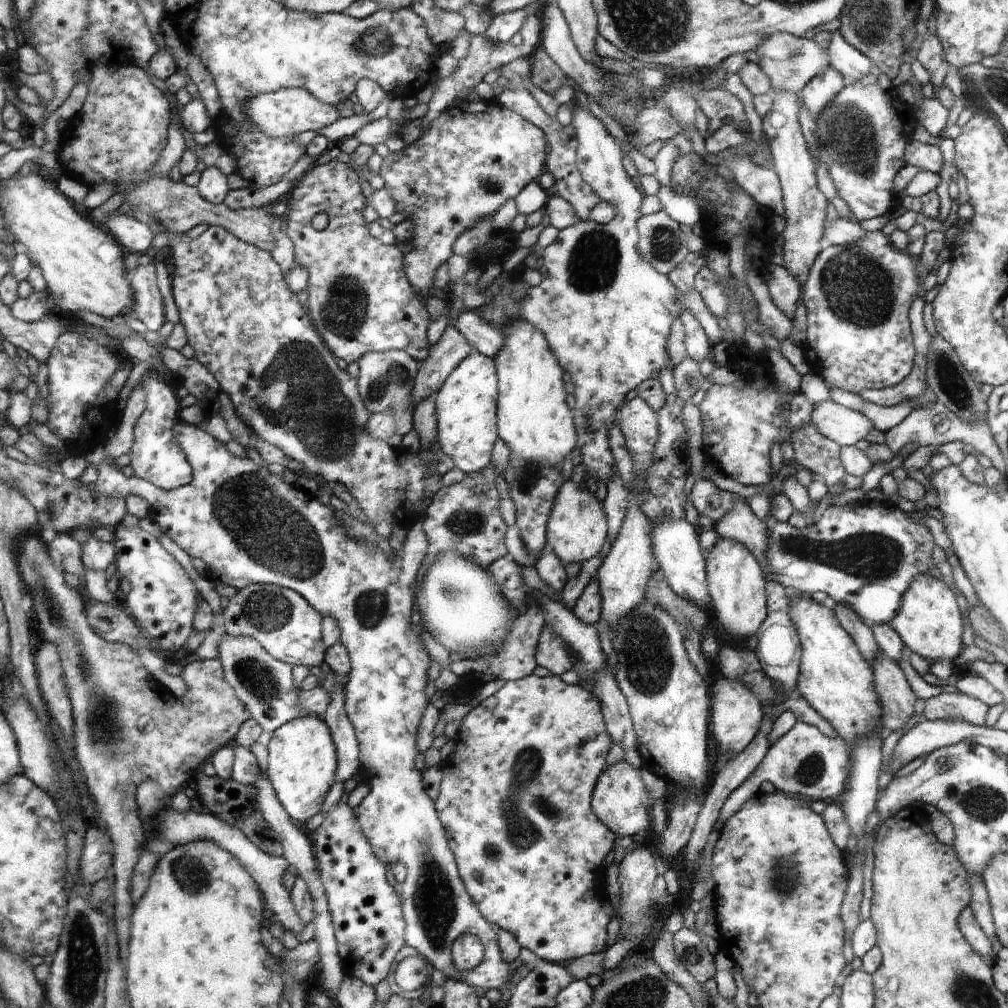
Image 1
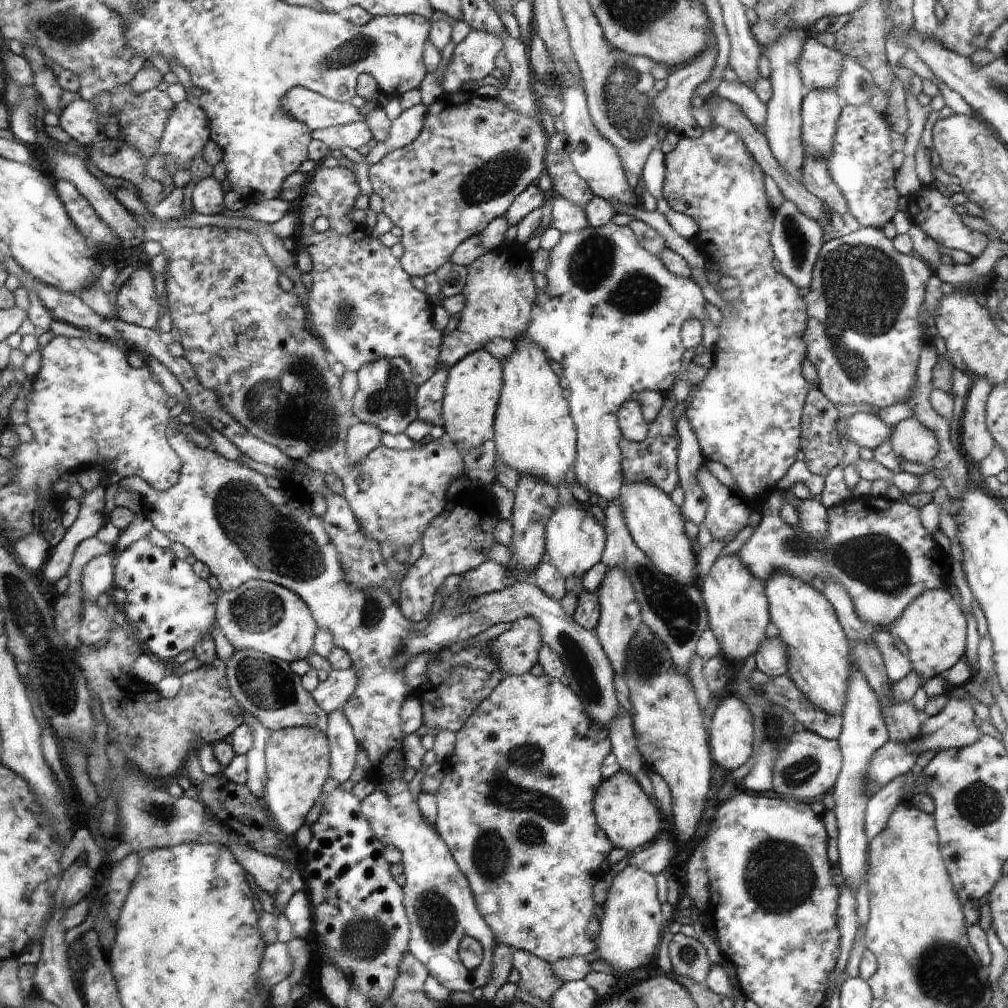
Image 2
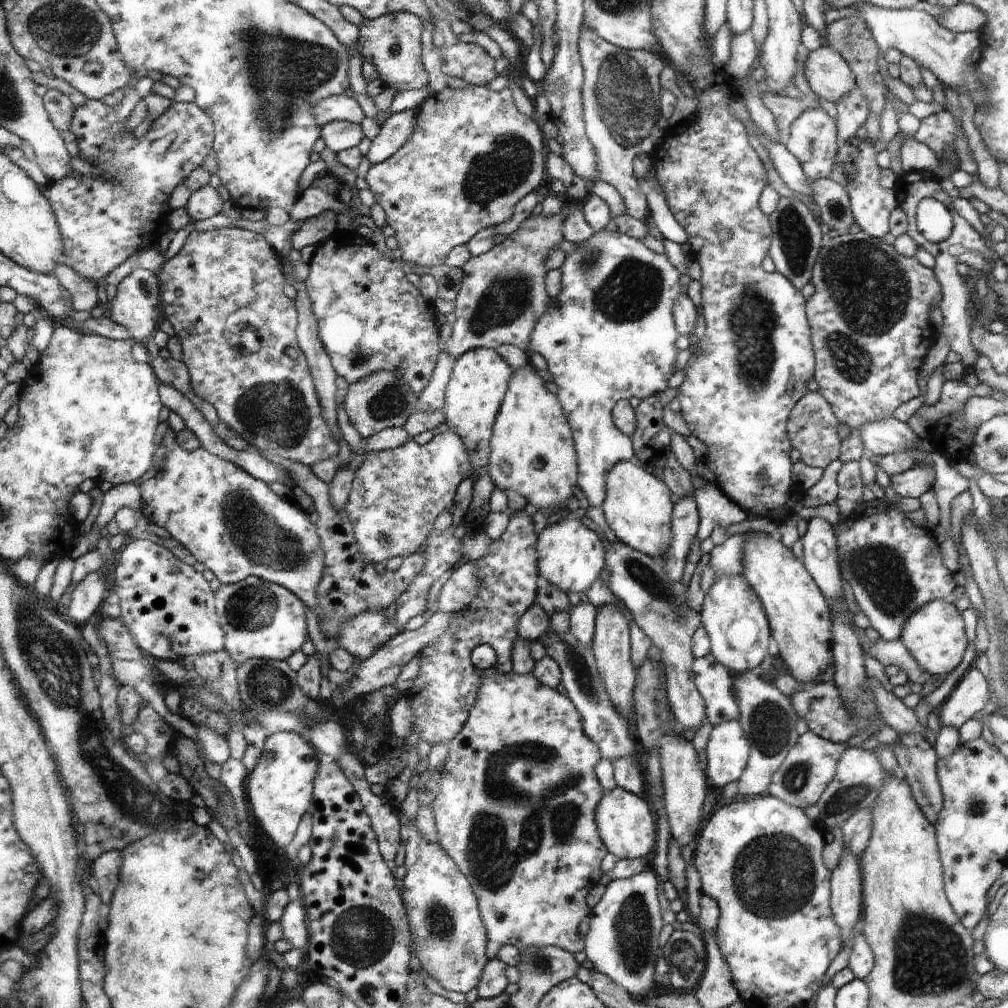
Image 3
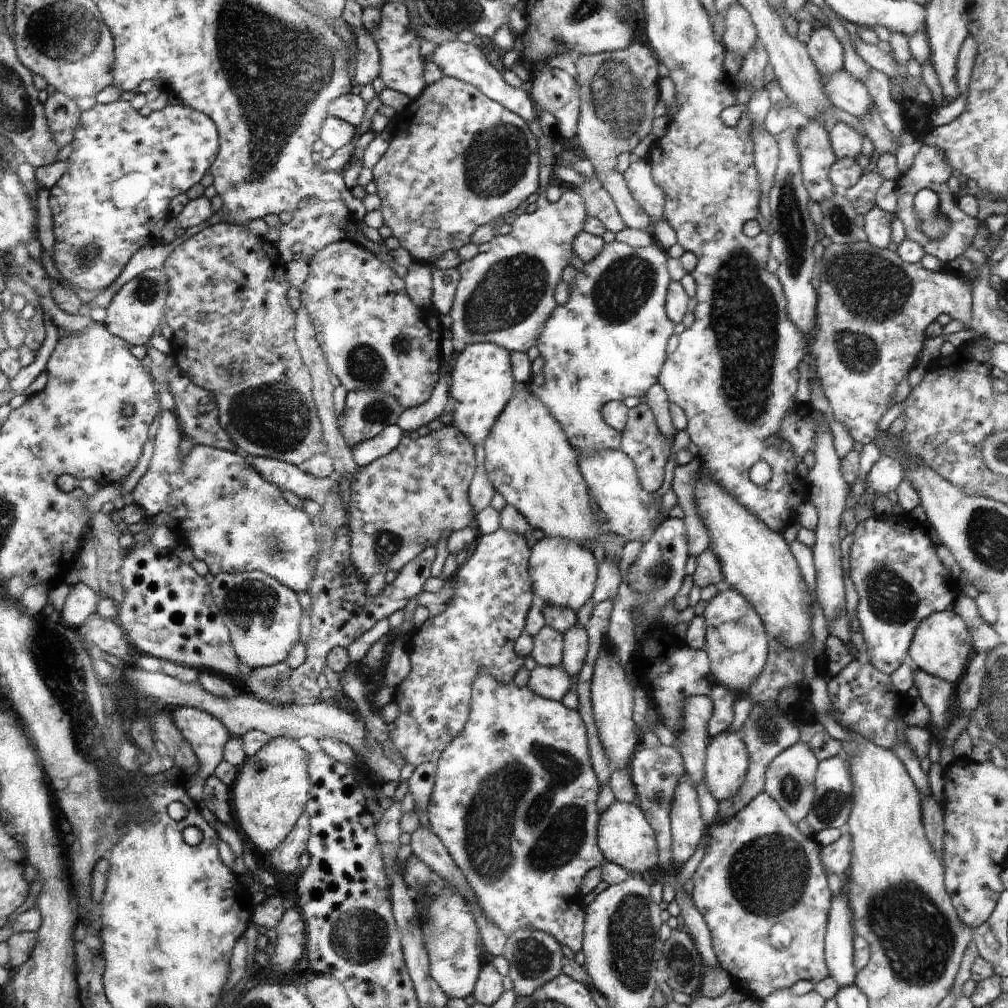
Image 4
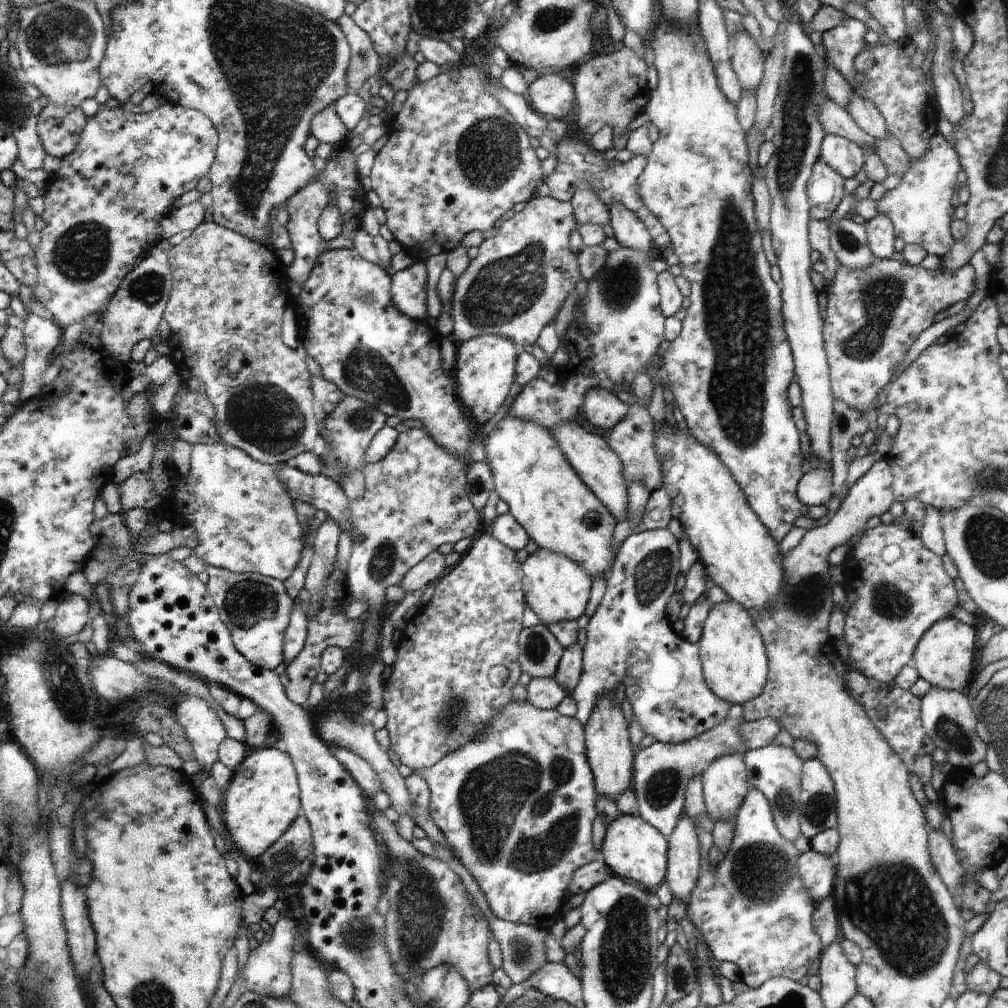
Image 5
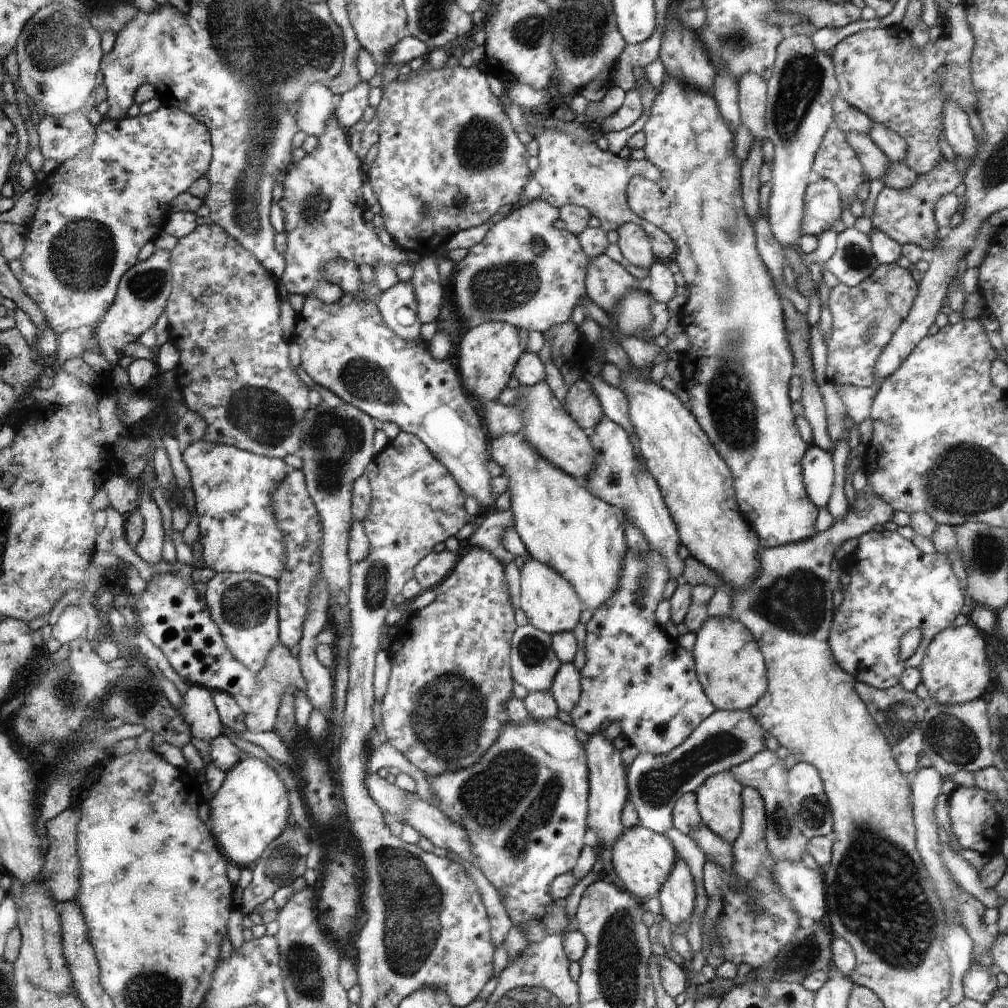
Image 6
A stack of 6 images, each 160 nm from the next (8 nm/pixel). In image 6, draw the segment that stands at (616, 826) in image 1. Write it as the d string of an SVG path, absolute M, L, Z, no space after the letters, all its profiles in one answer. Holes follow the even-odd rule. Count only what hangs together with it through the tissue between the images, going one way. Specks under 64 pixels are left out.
M639 826L626 829L607 853L613 864L614 872L622 880L624 888L633 892L639 899L648 900L660 894L661 888L668 882L676 864L677 852L668 837Z

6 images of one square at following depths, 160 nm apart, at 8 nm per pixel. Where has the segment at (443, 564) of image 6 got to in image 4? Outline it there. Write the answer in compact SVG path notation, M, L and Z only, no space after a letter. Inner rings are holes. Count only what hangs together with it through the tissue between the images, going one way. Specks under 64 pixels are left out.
M344 524L331 527L321 525L322 556L319 556L317 575L310 584L308 594L311 596L310 611L311 632L305 651L308 658L300 667L291 669L288 679L289 688L297 696L320 698L320 687L316 679L326 662L326 656L334 647L350 646L359 636L370 630L378 621L389 617L393 612L404 609L408 600L423 590L424 582L430 578L430 568L436 558L436 548L428 547L406 564L397 578L376 596L366 596L367 581L356 570L351 559L351 530Z

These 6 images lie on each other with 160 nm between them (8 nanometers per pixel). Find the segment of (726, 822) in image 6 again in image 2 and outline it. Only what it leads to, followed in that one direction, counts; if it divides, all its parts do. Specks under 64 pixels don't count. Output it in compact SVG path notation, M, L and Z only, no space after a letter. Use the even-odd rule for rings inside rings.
M729 694L716 707L709 732L711 757L724 766L728 775L742 766L753 754L753 716L750 707L736 696Z

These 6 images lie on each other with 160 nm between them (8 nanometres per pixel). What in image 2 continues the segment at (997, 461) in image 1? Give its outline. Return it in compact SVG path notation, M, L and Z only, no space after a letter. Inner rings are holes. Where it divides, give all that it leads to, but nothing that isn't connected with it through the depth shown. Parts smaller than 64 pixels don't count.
M976 377L965 399L966 413L961 419L961 438L965 455L968 460L980 462L995 447L995 440L985 425L985 406L987 396L992 392L993 384L989 379ZM912 416L899 422L891 430L889 441L895 456L908 462L921 462L931 466L931 460L939 451L935 432Z

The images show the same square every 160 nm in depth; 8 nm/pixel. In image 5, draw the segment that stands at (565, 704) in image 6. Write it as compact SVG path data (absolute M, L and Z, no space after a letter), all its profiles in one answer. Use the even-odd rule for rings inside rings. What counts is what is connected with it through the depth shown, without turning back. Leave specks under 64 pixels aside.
M576 642L574 646L564 649L565 652L561 656L560 666L554 678L567 694L571 695L572 691L576 690L584 670L584 648Z

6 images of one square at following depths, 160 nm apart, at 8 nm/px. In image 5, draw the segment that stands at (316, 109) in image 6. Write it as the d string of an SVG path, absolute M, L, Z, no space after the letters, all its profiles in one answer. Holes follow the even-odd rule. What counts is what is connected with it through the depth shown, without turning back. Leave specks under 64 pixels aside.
M334 105L326 107L313 118L313 133L316 140L331 144L334 148L344 145L351 135L341 118L337 115Z

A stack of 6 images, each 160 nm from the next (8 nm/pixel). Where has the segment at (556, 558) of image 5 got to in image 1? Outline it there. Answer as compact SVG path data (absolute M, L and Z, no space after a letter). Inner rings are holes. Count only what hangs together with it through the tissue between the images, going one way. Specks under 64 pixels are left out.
M571 478L564 482L558 491L555 505L549 516L550 549L565 565L566 563L584 563L598 556L598 552L605 546L606 514L602 510L596 495L582 490Z

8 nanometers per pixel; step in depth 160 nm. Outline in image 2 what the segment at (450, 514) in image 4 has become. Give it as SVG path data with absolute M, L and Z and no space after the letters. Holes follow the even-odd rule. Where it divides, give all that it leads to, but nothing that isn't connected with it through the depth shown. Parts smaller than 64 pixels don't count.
M156 221L155 223L150 223L149 225L143 226L145 230L145 240L156 240L156 242L160 242L163 251L167 255L168 264L166 265L166 270L164 272L165 274L165 282L166 282L166 293L164 296L165 303L166 303L166 310L165 312L168 312L171 316L173 326L176 326L178 328L181 340L179 341L180 344L182 344L183 349L185 350L184 357L188 359L188 362L194 367L194 370L196 371L197 377L199 378L199 381L206 387L212 390L215 390L217 392L219 403L224 407L224 410L227 410L249 433L252 433L256 438L259 438L260 440L263 440L264 442L267 442L268 444L271 444L274 446L274 448L277 448L282 452L282 454L285 454L287 457L289 457L292 461L297 461L298 463L301 463L302 465L306 466L307 468L311 468L312 470L320 470L320 472L324 473L334 473L337 477L340 477L340 480L343 481L343 490L344 498L348 501L348 504L351 506L351 509L353 510L354 516L356 517L356 520L358 521L358 524L361 526L361 529L370 536L370 539L374 539L376 542L378 542L380 548L384 546L388 546L390 548L393 548L393 553L396 552L398 547L402 547L402 542L404 544L412 544L414 540L420 540L422 538L422 534L426 531L426 528L428 528L429 524L436 518L438 515L440 515L440 512L444 510L444 506L446 506L446 488L448 488L448 484L456 478L456 474L460 474L462 472L462 456L461 453L458 452L458 448L456 448L456 444L454 444L453 440L450 440L448 436L444 436L443 438L439 438L436 440L433 440L432 442L428 442L424 446L421 446L420 449L413 449L412 451L399 451L397 449L391 449L387 446L384 446L382 444L378 445L374 450L370 451L368 455L365 456L362 460L357 460L352 462L351 458L349 457L349 453L346 450L346 430L350 428L353 424L353 422L350 420L352 418L352 407L353 407L353 399L346 400L342 397L342 394L340 394L340 377L336 376L330 368L326 368L326 356L324 356L324 350L322 350L322 346L320 346L320 342L316 340L316 334L312 334L312 328L311 330L308 330L308 326L304 324L306 322L306 312L304 312L304 308L302 308L301 299L297 294L294 294L290 291L284 291L280 286L278 286L278 268L276 268L276 265L273 263L273 259L268 255L268 253L265 251L265 248L263 244L260 241L260 237L257 236L257 234L246 232L241 229L225 229L225 228L219 228L219 227L213 227L211 225L206 225L199 228L192 228L192 227L171 227L170 225L167 225L165 221Z

